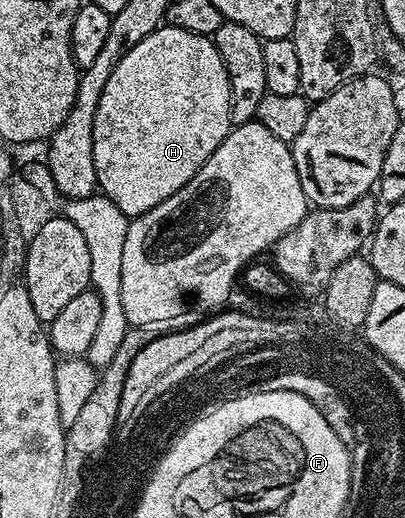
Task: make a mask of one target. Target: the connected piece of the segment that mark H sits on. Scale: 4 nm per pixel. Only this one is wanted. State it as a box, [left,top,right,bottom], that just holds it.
[94,25,233,217]

